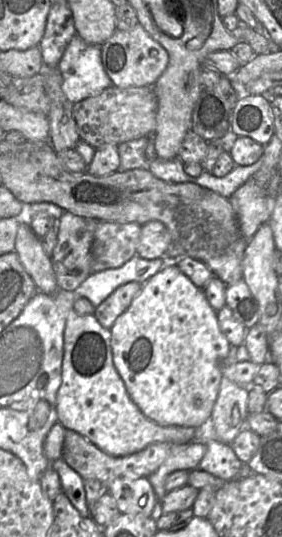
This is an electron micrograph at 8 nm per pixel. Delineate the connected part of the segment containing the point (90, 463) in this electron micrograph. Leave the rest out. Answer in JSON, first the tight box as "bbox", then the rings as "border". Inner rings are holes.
{"bbox":[62,429,182,486],"border":[[[66,429],[62,457],[64,461],[74,469],[84,480],[96,479],[108,486],[113,480],[119,477],[148,477],[155,472],[170,455],[173,446],[182,444],[170,444],[165,442],[152,443],[144,449],[128,456],[115,457],[103,452],[100,448],[86,439],[84,436],[73,430]]]}

